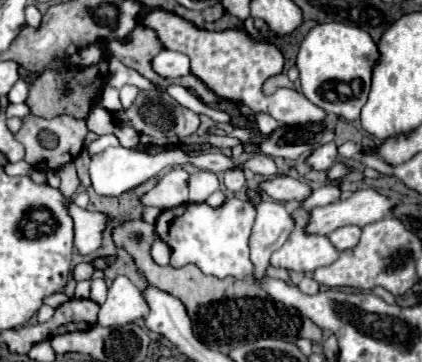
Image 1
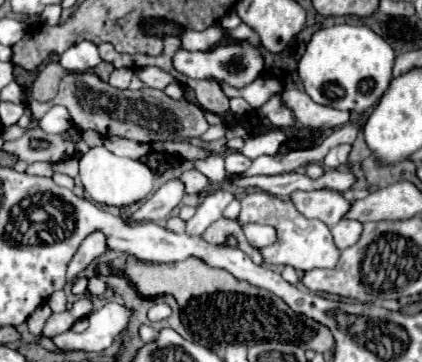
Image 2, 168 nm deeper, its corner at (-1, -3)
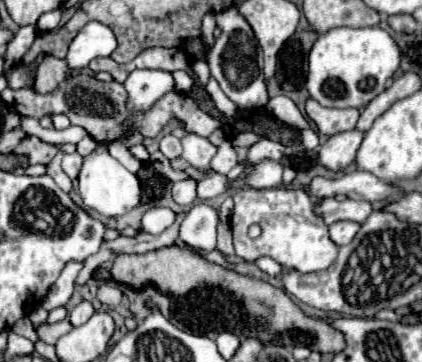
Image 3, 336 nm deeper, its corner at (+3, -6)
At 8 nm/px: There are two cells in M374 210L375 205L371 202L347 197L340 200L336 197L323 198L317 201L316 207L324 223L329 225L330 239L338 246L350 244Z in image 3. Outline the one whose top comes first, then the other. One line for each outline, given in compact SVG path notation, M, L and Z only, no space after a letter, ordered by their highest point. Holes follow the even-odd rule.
M336 197L323 198L317 201L316 207L317 213L322 216L326 225L338 221L351 221L362 225L374 210L375 205L371 202L347 197L340 200Z
M338 221L329 225L330 239L338 246L350 244L356 233L359 232L361 225L351 221Z

